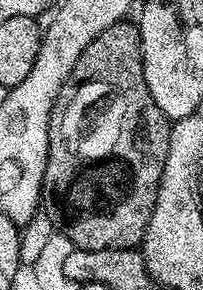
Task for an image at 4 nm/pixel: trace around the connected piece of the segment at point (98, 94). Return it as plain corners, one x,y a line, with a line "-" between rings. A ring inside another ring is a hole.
131,21
109,25
109,29
89,41
77,65
73,65
73,73
69,73
67,84
55,98
51,110
49,138
67,139
67,155
71,155
75,163
79,163
79,171
91,171
91,167
115,167
115,163
123,163
123,167
131,167
131,171
135,173
135,183
129,201
121,203
117,209
105,215
105,219
85,219
71,227
71,236
68,239
75,249
135,249
142,244
149,217
153,213
153,205
157,201
157,189
161,173
165,169
165,157
169,153
171,136
171,123
167,116
161,113
157,101
153,101
153,93
149,93
145,85
143,72
143,50
138,26

